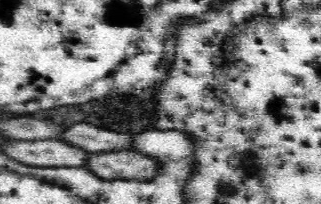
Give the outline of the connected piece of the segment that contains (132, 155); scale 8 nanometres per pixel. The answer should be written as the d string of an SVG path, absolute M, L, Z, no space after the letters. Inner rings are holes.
M137 150L91 153L87 159L87 170L105 180L127 178L131 180L151 180L157 175L157 162Z

